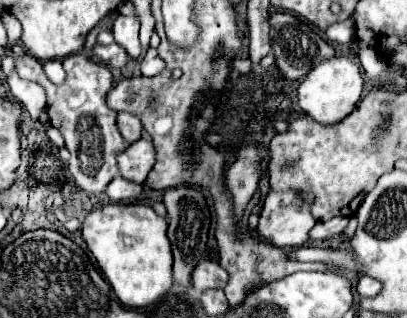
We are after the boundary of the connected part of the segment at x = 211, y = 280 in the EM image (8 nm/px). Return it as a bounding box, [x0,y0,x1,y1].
[192,260,228,290]

